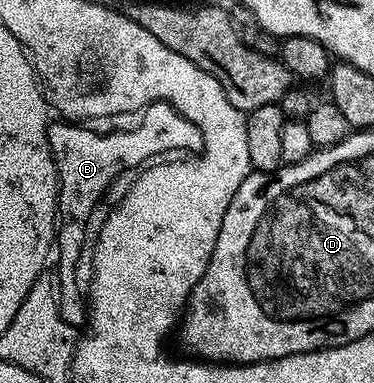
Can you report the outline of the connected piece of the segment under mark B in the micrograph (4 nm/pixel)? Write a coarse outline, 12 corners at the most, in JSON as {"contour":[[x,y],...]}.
{"contour":[[148,104],[133,131],[52,121],[58,302],[87,324],[76,258],[84,222],[124,167],[204,150],[198,125]]}

